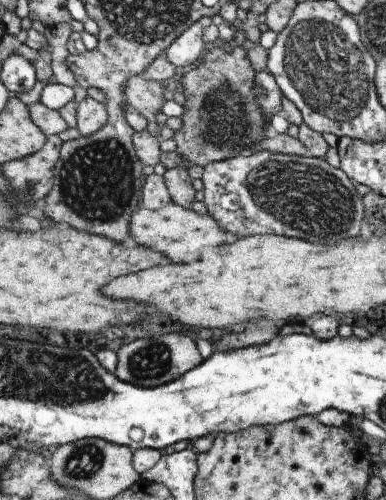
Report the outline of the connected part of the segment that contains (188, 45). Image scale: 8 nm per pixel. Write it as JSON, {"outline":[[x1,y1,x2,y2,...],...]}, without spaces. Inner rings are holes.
{"outline":[[198,22,190,24,180,36,176,36,162,54,175,69,185,70,205,54,201,40,201,26]]}

